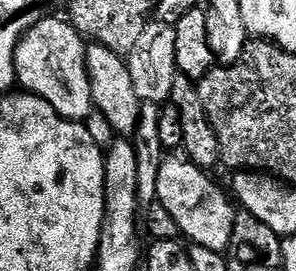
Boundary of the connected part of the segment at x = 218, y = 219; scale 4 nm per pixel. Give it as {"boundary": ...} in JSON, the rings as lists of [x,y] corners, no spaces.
{"boundary":[[[185,156],[167,157],[160,168],[157,201],[168,208],[168,213],[172,215],[172,220],[176,220],[178,233],[183,239],[200,248],[223,253],[230,247],[232,240],[236,206],[231,195],[227,191],[226,195],[210,177],[207,171],[201,170]]]}

